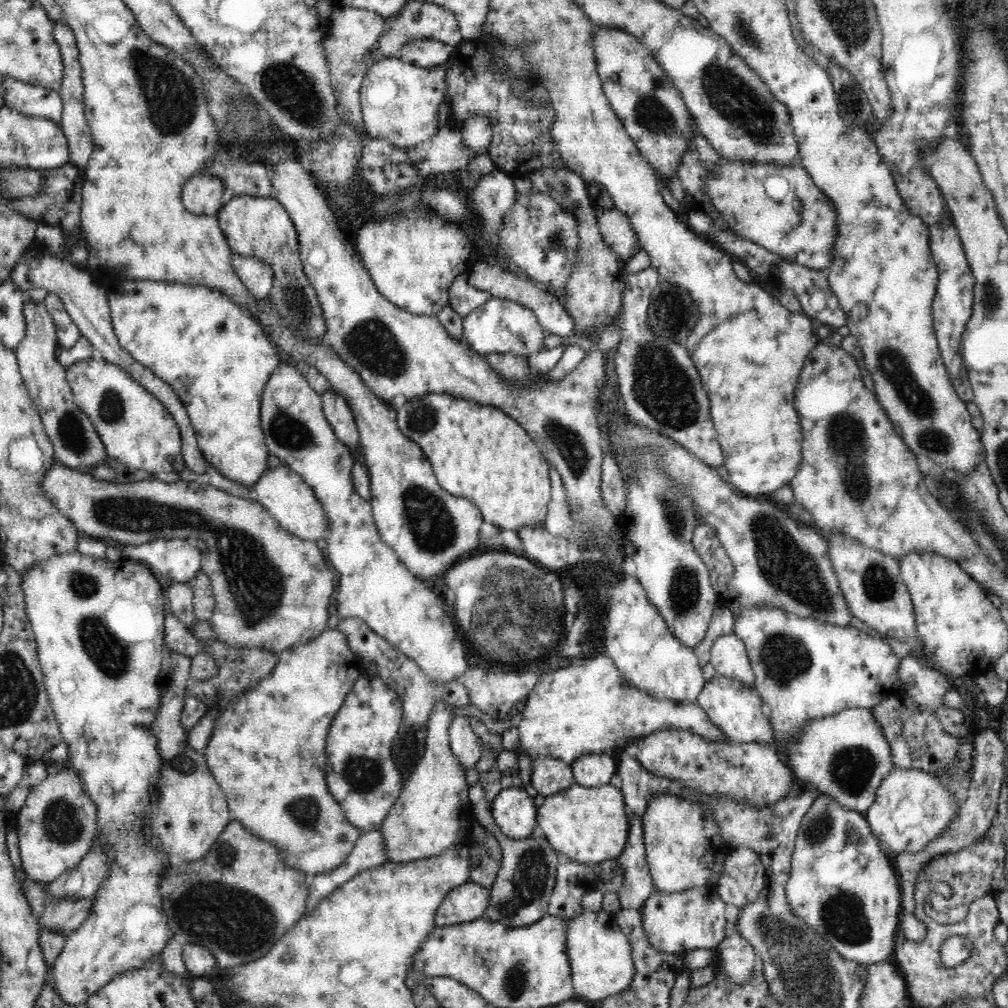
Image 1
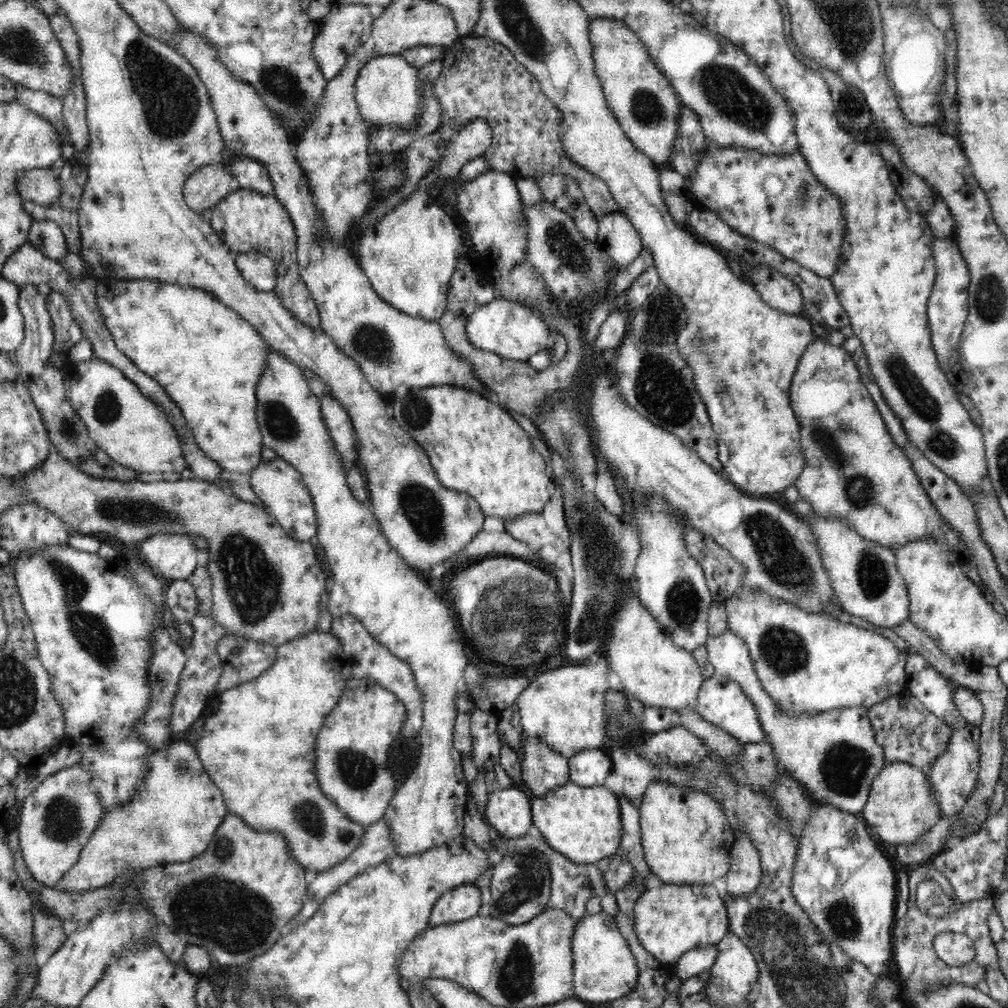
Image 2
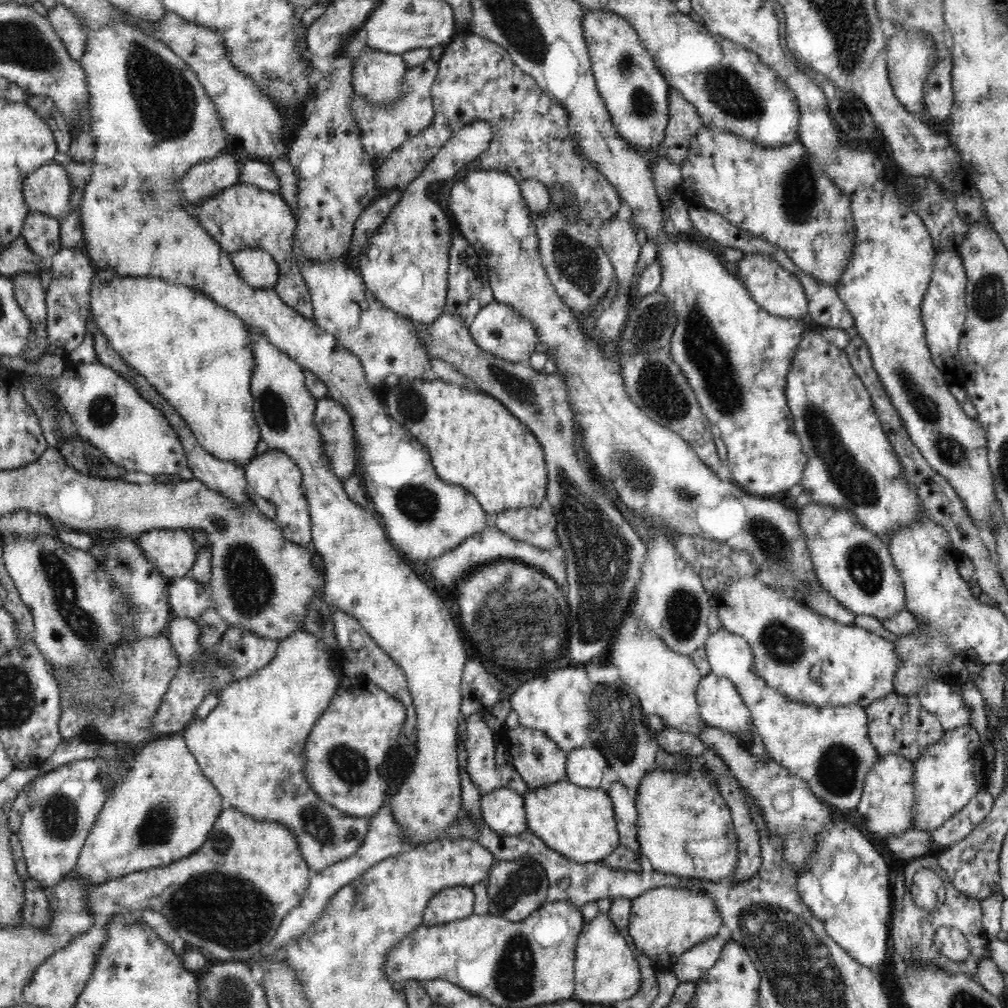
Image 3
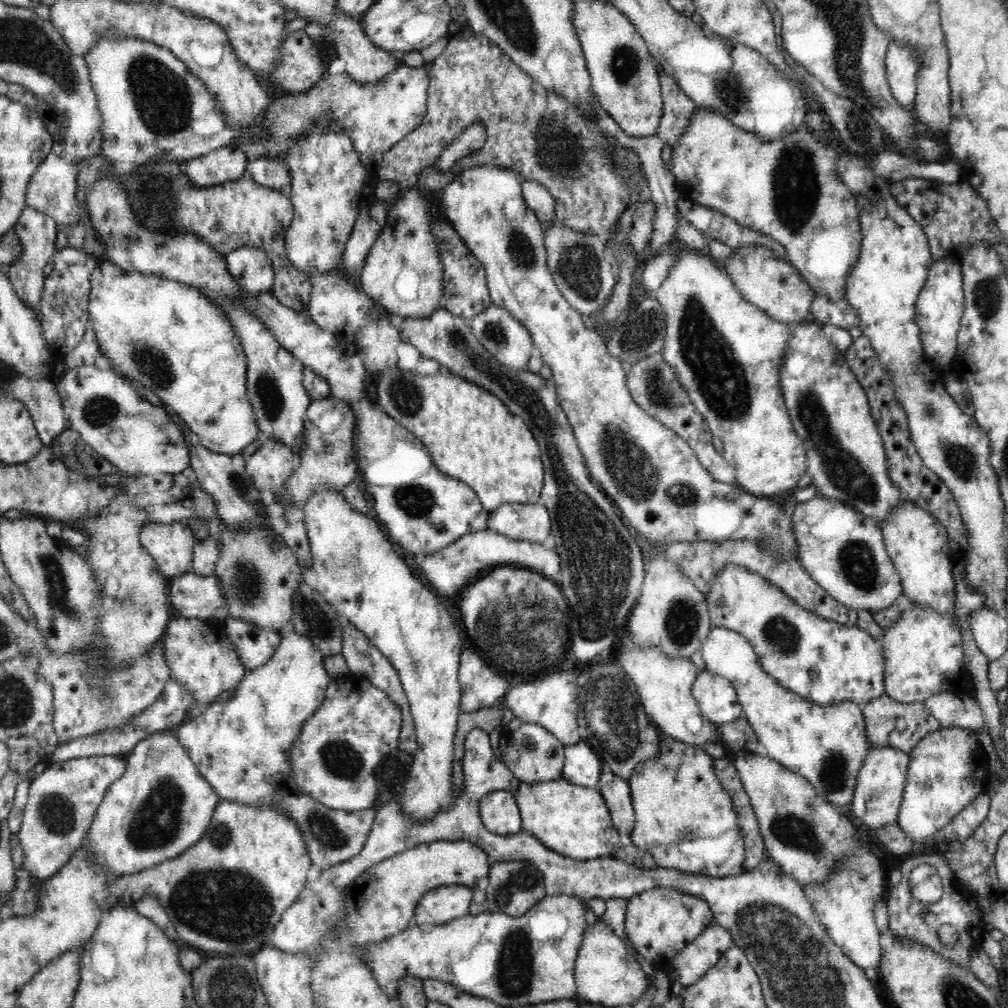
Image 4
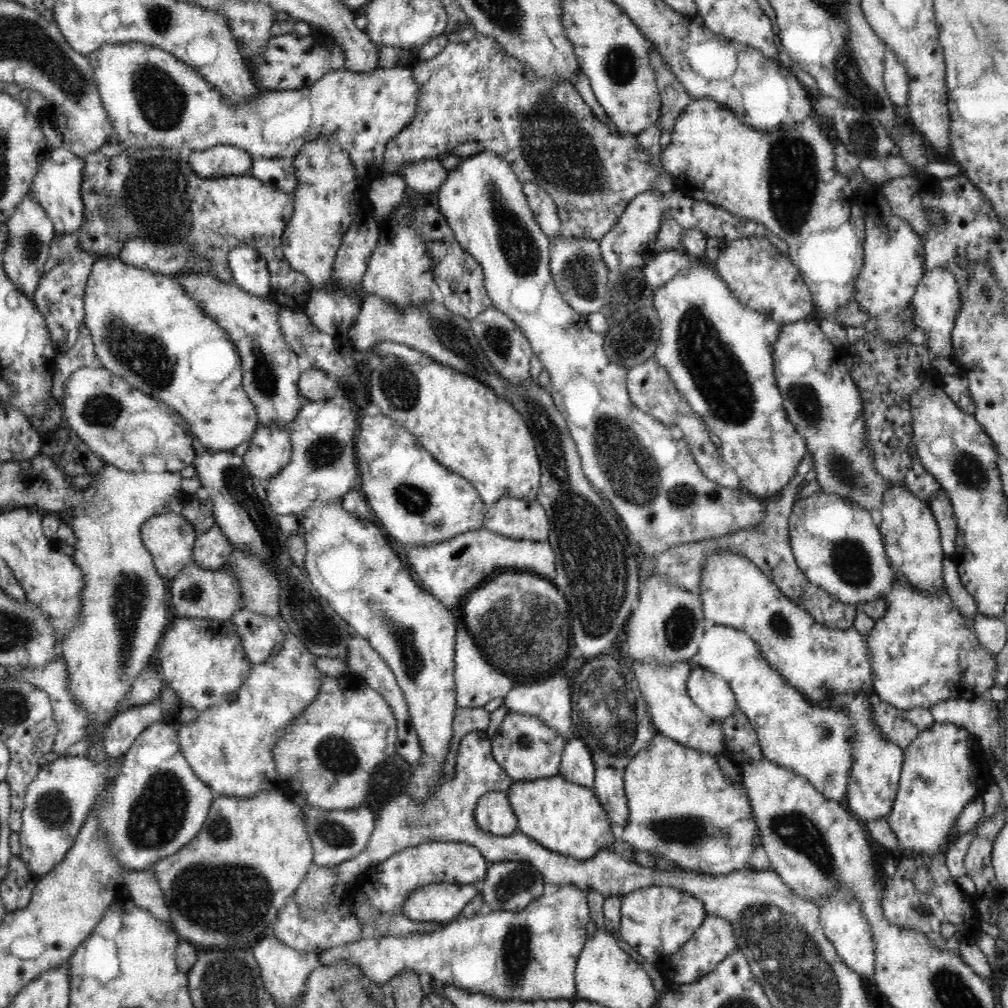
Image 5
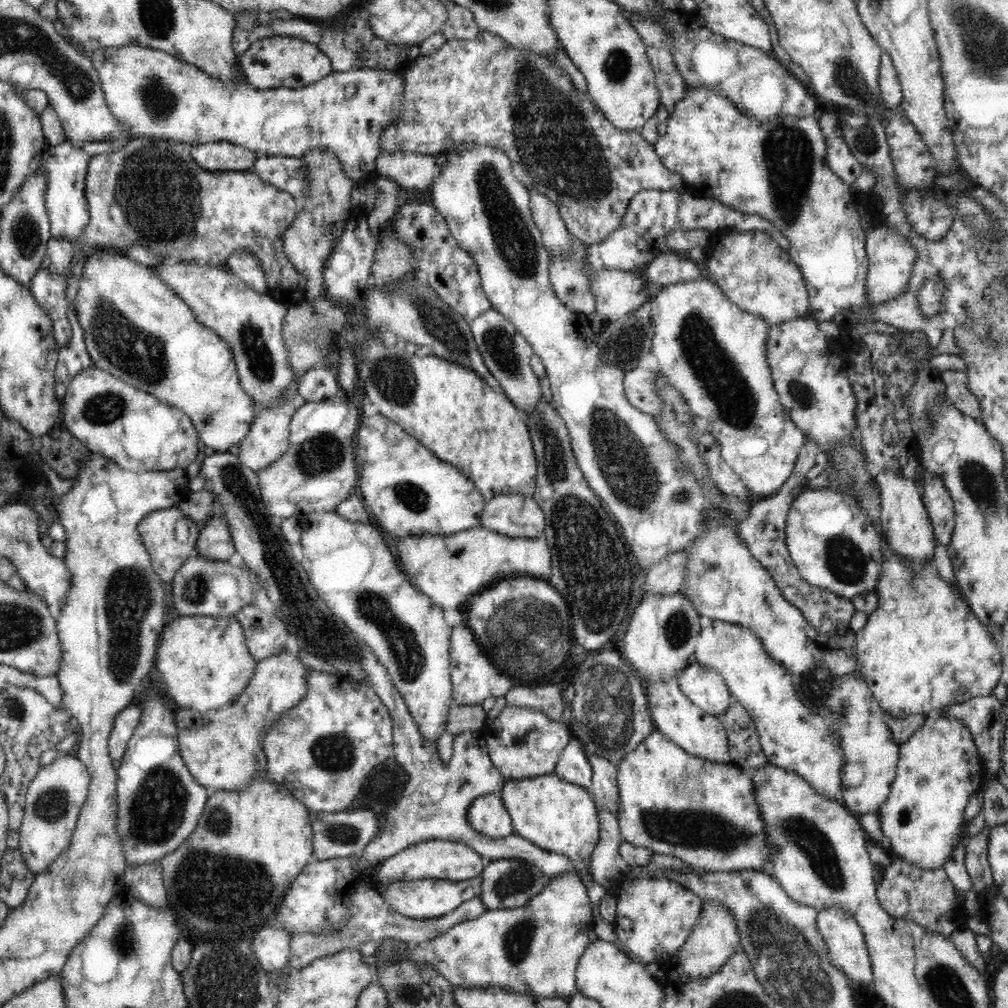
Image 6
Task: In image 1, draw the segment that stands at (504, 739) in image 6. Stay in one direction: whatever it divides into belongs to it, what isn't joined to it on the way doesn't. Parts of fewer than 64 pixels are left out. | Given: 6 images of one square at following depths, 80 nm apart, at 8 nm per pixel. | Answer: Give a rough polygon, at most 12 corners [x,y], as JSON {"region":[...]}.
{"region":[[531,759],[531,790],[545,797],[575,782],[566,762]]}

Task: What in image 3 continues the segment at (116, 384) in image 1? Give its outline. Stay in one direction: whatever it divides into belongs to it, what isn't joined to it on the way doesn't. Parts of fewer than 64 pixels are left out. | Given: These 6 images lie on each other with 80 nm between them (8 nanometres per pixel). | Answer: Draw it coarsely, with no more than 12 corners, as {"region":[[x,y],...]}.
{"region":[[113,368],[54,383],[78,435],[128,472],[189,468],[172,424]]}

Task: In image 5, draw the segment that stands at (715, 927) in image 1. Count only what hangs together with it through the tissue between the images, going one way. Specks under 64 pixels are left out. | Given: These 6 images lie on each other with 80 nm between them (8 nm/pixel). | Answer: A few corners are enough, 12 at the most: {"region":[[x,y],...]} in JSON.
{"region":[[666,885],[622,896],[617,937],[641,961],[671,959],[706,918]]}

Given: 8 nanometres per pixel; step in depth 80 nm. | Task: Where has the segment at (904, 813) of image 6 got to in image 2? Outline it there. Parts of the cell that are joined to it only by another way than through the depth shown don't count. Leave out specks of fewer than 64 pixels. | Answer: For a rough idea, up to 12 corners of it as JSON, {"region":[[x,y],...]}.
{"region":[[954,728],[923,770],[942,819],[976,788],[981,728]]}

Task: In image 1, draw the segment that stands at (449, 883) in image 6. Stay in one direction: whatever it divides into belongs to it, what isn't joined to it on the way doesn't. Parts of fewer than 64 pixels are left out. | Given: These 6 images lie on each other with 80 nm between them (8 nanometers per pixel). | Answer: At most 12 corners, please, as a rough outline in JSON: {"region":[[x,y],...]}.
{"region":[[473,881],[440,904],[436,927],[484,918],[491,894]]}

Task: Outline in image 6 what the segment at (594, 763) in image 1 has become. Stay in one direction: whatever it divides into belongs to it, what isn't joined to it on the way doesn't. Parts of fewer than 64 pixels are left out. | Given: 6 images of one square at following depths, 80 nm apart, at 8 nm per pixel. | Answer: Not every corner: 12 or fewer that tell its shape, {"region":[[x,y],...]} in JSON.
{"region":[[578,739],[562,751],[555,773],[590,790],[592,767]]}

